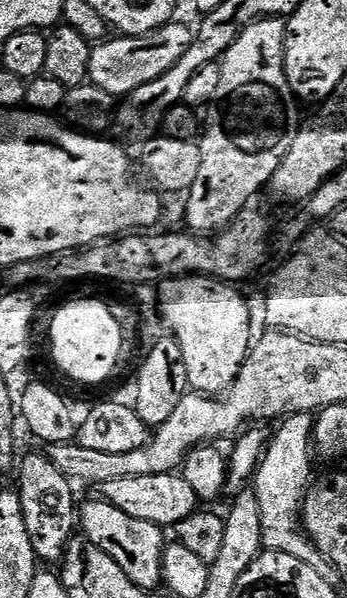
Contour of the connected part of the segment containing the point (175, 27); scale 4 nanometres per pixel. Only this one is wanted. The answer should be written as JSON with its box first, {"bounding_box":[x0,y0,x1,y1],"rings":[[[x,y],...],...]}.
{"bounding_box":[88,23,193,98],"rings":[[[176,23],[163,24],[161,28],[155,28],[141,36],[124,36],[124,49],[120,56],[94,54],[88,62],[88,80],[109,92],[112,97],[122,98],[138,86],[158,78],[181,58],[193,39],[192,28],[188,29],[186,25]]]}

